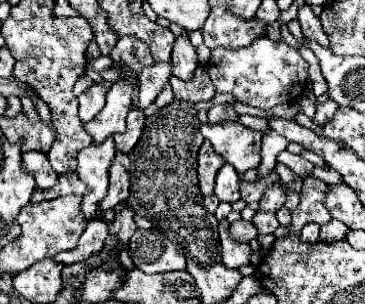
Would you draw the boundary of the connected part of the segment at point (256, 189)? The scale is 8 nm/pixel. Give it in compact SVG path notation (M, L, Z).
M275 171L269 173L265 179L259 179L259 181L253 181L253 183L243 183L243 181L241 181L241 199L243 199L245 203L257 203L259 197L263 195L263 191L265 191L269 185L277 183L277 181L279 181L279 175L277 175Z

